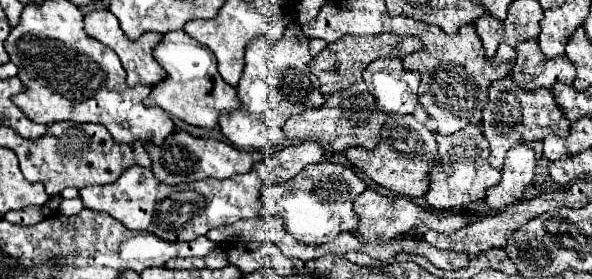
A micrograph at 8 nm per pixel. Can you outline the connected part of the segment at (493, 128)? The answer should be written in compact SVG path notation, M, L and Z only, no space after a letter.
M502 78L492 82L490 86L490 102L484 108L484 120L482 120L482 130L484 130L484 138L490 144L490 166L492 168L502 168L504 164L504 156L506 152L516 146L516 144L530 144L536 140L542 140L548 134L556 134L556 136L566 136L570 132L570 122L562 116L560 106L556 104L554 96L550 90L520 90L512 78Z

